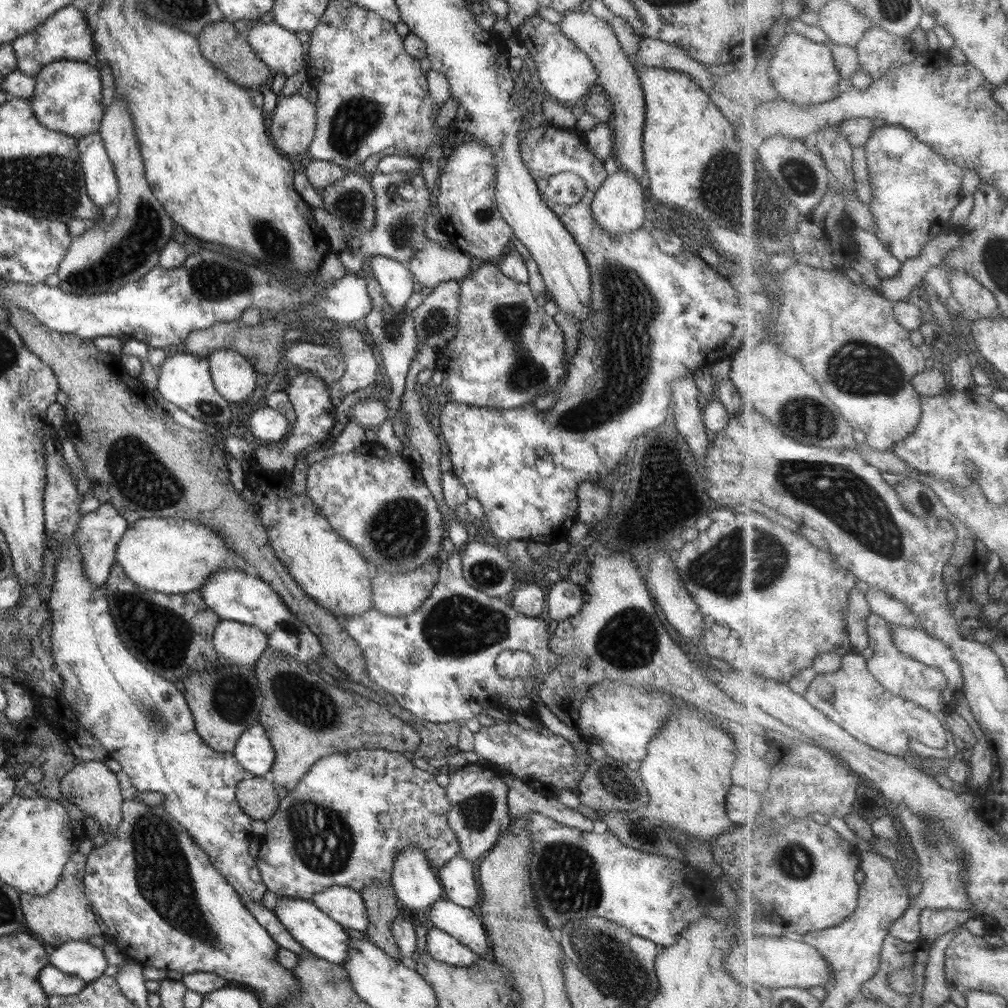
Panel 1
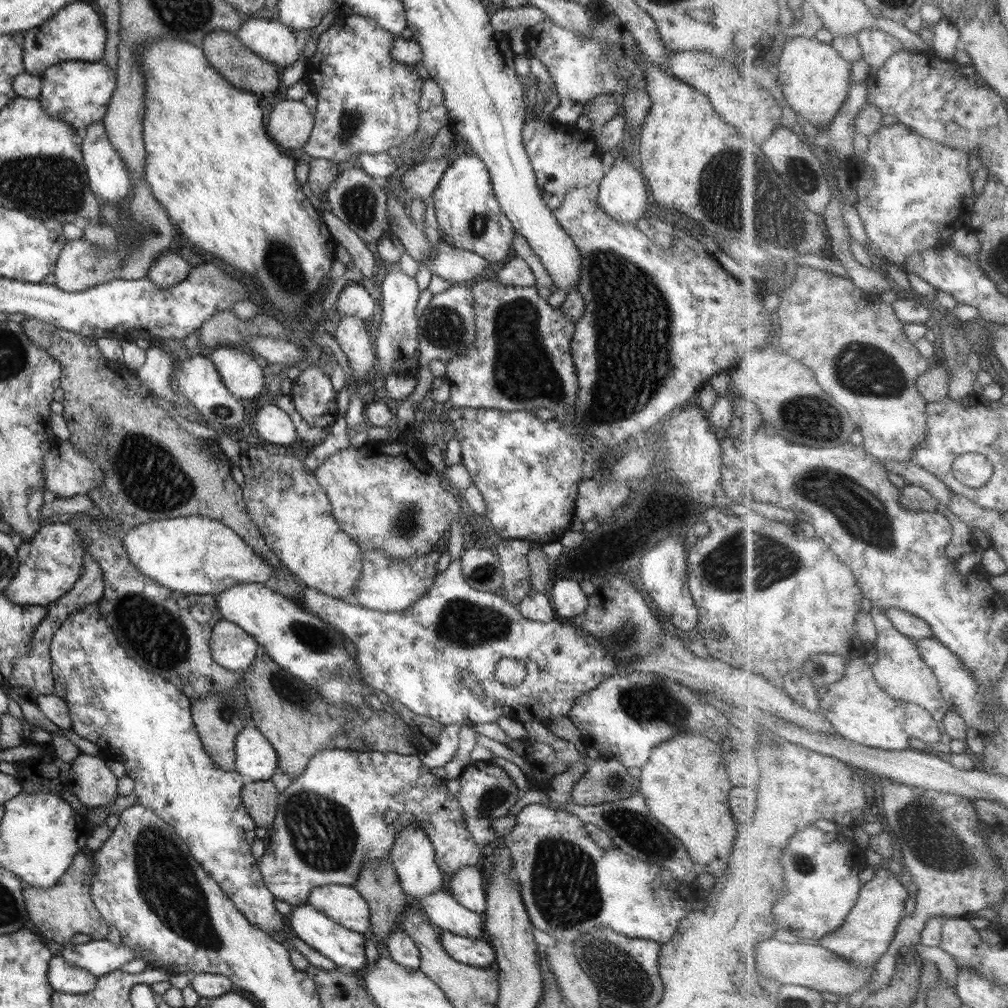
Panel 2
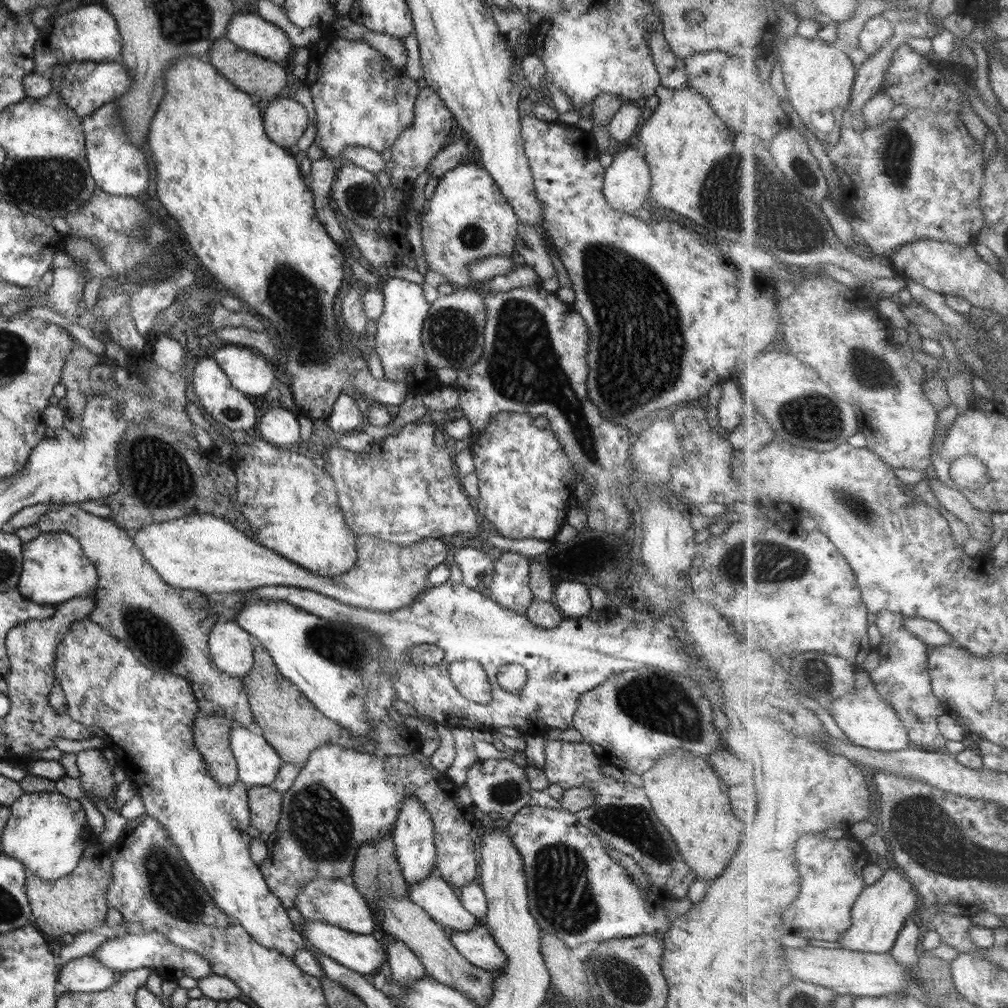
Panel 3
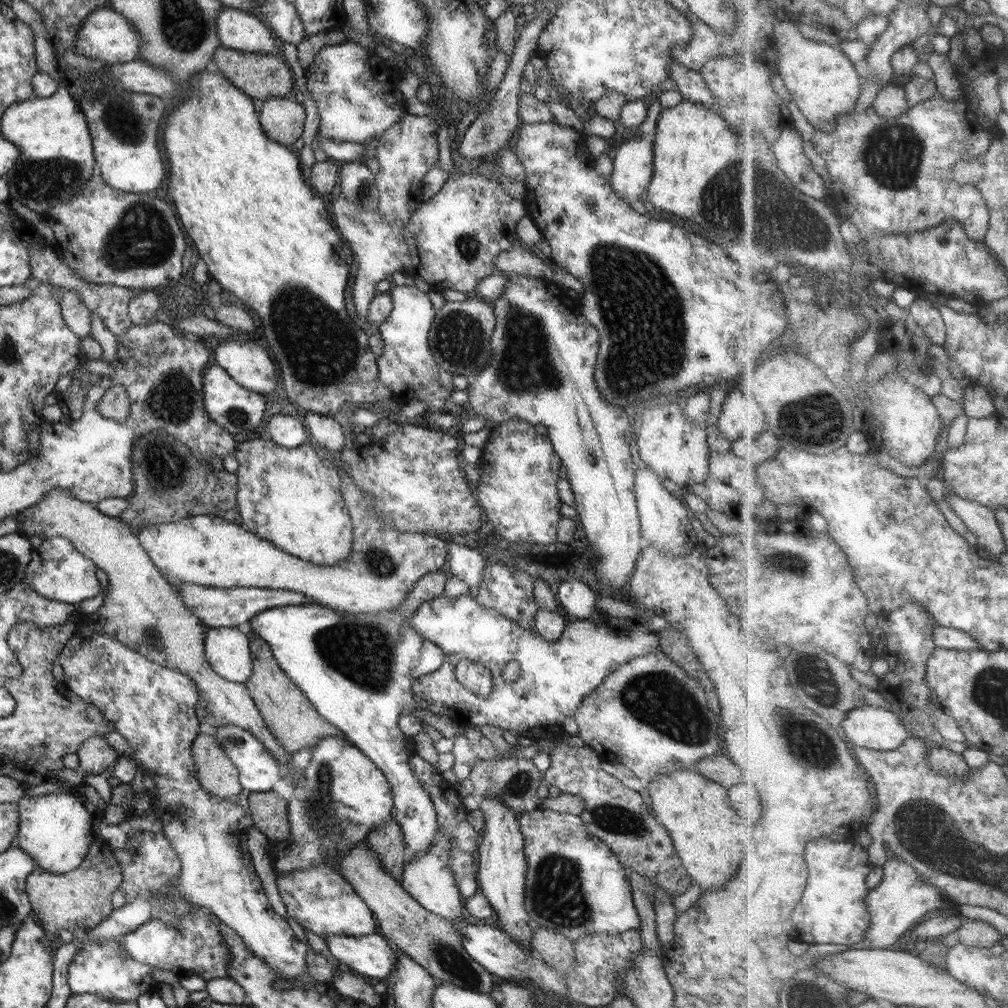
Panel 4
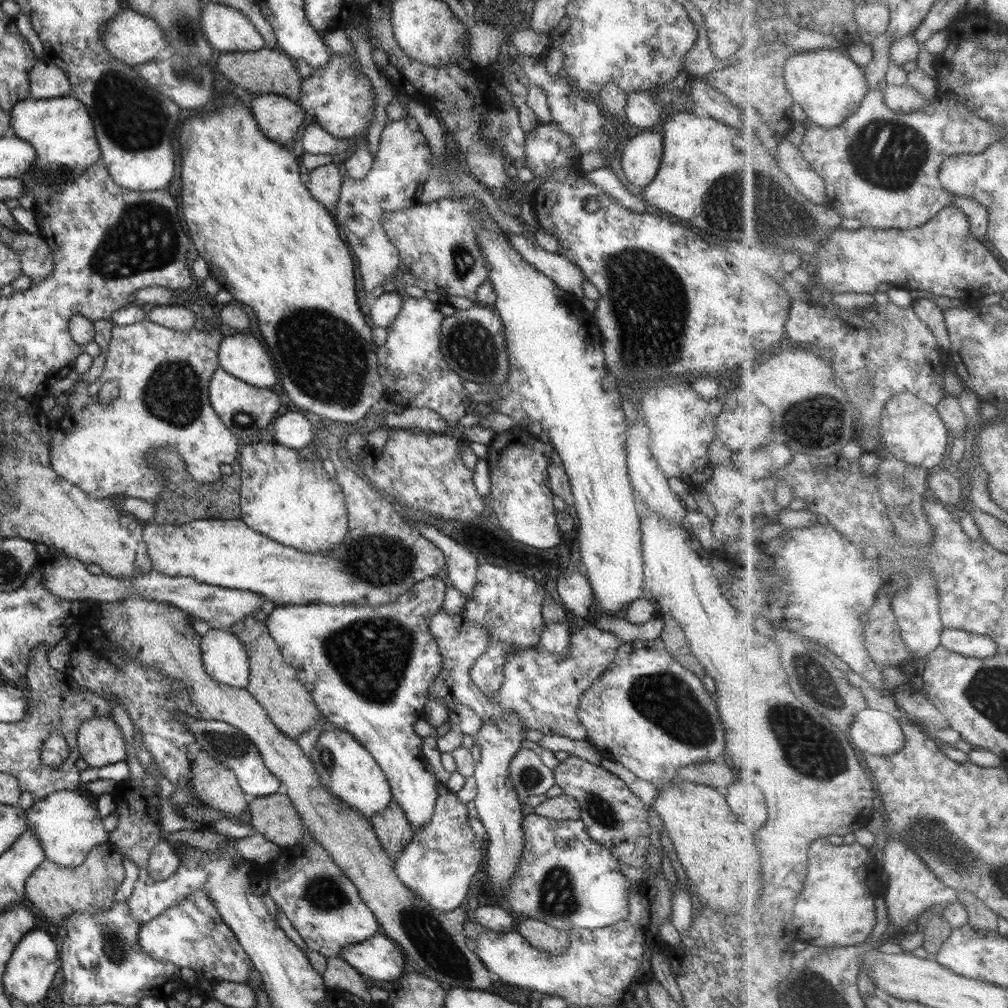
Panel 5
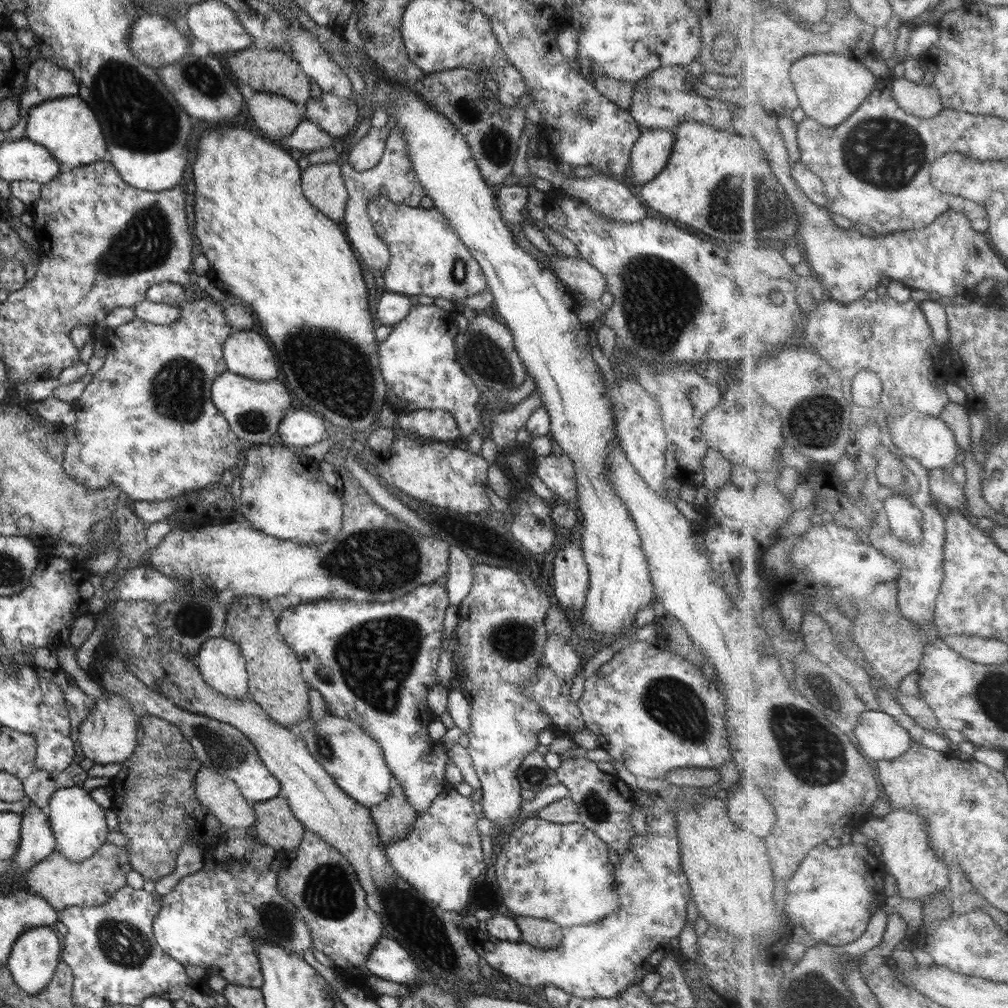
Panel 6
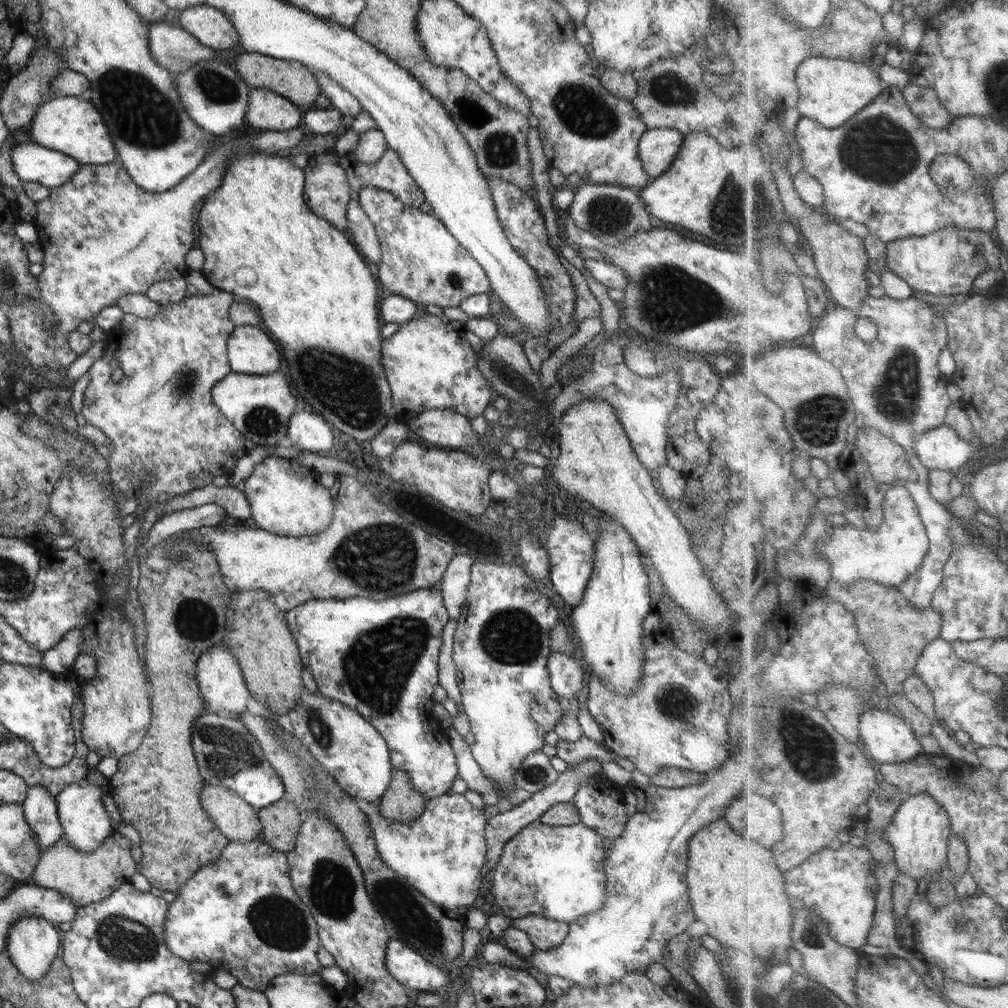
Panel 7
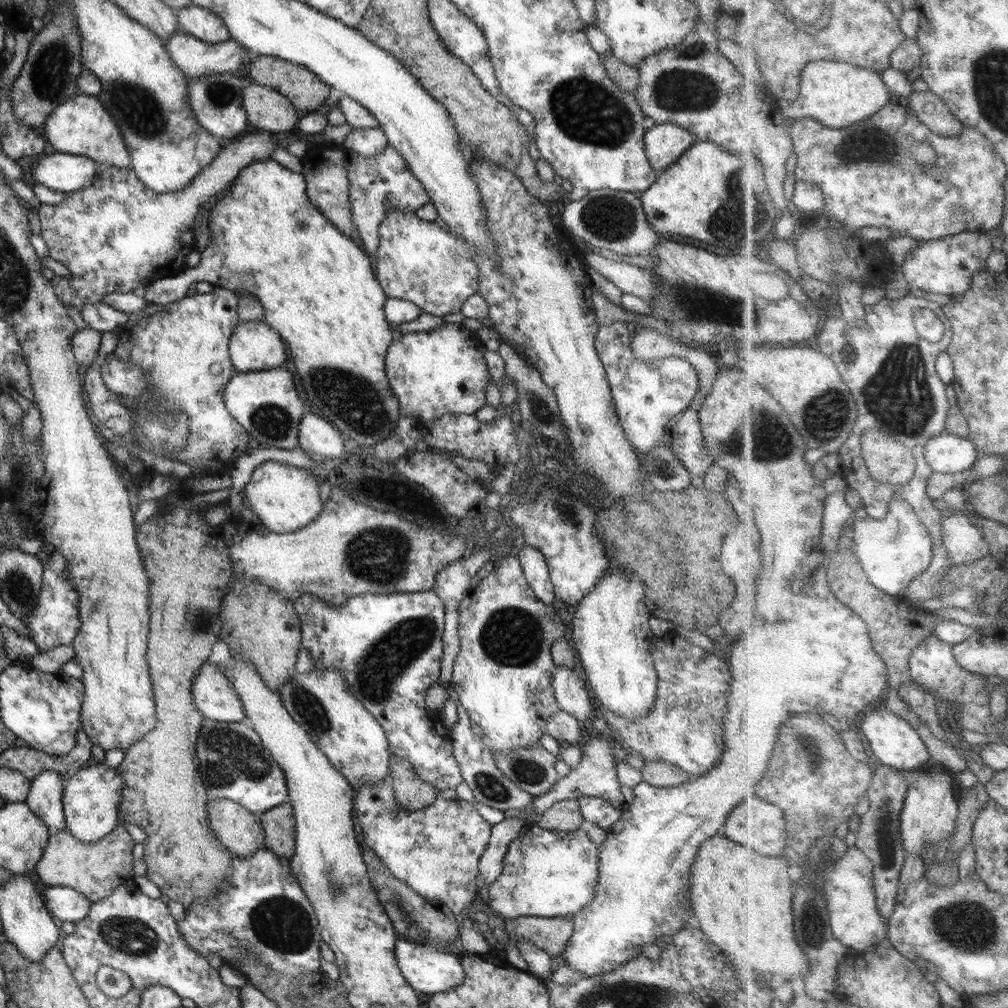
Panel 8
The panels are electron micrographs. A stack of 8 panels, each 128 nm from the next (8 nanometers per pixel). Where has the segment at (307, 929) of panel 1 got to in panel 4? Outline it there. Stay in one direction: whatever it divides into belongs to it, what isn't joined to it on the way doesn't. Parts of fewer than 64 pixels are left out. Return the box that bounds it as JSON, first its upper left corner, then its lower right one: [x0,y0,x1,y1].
[325,933,397,981]

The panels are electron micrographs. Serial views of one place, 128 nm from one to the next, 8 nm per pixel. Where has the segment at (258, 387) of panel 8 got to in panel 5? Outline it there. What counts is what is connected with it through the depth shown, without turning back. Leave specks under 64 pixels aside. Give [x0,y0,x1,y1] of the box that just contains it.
[209,367,281,441]

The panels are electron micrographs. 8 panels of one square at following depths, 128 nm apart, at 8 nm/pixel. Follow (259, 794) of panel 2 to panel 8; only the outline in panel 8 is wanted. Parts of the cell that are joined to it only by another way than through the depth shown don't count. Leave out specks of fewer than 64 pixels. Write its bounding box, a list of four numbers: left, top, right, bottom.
[258,802,295,859]

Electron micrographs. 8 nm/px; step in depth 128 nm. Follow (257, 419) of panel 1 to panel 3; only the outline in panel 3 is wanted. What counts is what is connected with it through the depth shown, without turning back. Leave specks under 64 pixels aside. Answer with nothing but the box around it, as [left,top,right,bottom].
[258,406,301,447]

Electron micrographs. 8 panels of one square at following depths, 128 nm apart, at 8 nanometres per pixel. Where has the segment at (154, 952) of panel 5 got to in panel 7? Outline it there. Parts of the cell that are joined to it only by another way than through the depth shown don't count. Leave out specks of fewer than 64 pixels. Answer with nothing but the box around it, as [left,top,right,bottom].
[163,840,322,991]

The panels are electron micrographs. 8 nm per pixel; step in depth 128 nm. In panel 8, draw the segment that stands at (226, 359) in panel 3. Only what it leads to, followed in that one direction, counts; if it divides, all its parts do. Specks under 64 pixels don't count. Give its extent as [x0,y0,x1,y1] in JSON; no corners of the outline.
[229,321,286,372]

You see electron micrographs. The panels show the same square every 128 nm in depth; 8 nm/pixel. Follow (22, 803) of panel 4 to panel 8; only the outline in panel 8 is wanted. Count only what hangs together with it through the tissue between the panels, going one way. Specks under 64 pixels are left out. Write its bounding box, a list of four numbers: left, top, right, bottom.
[62,762,124,844]

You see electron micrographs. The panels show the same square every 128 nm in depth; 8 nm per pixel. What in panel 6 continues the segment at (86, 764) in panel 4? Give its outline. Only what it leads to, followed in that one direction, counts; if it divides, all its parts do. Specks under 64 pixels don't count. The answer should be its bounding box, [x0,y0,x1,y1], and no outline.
[78,690,140,764]

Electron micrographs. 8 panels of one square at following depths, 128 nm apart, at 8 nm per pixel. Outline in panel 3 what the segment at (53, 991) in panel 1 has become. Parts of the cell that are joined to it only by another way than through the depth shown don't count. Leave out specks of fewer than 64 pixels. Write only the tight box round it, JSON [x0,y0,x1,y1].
[55,955,122,993]

